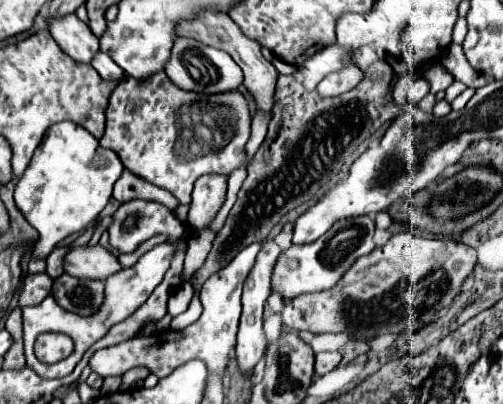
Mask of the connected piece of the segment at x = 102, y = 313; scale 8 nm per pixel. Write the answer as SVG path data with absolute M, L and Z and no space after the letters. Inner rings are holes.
M169 242L159 244L159 246L151 248L149 252L145 252L145 254L137 260L137 264L133 264L131 268L121 270L121 274L117 274L117 276L105 280L105 306L101 306L101 310L99 310L97 314L93 314L93 318L81 318L81 316L77 316L77 314L69 314L67 310L61 310L61 308L55 304L53 296L47 296L47 298L45 298L41 304L37 304L37 306L23 308L23 340L25 340L27 366L33 368L33 370L37 370L37 374L41 374L43 378L63 378L63 376L67 376L67 374L77 366L77 362L81 360L83 352L85 352L93 342L97 342L99 338L103 338L103 336L107 334L107 330L109 330L113 324L125 320L129 314L133 314L133 312L149 298L149 294L161 284L165 272L169 270L175 252L177 252L177 248L175 248L173 244L169 244ZM45 332L61 332L61 334L71 336L71 340L73 340L73 344L75 344L75 350L73 350L67 358L63 358L63 360L59 360L59 362L55 362L55 364L43 364L43 362L39 362L37 356L35 356L35 352L33 352L33 342L37 340L39 334L45 334Z

